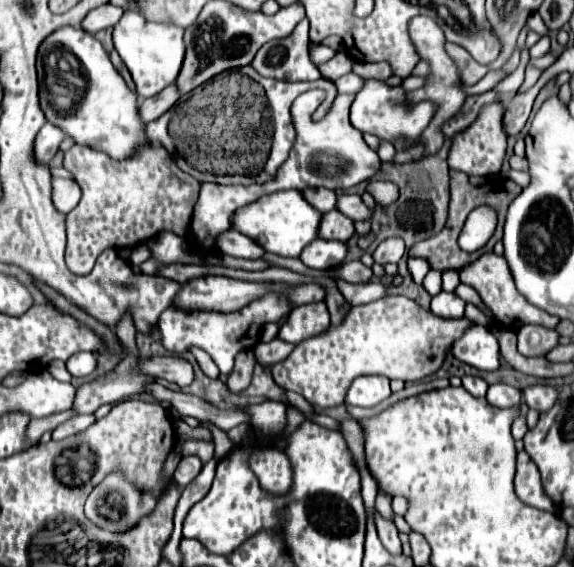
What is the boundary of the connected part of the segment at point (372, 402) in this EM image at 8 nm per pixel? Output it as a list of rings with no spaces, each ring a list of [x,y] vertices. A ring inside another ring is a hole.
[[[360,376],[352,382],[346,404],[352,406],[376,406],[390,396],[390,380],[386,376]]]

